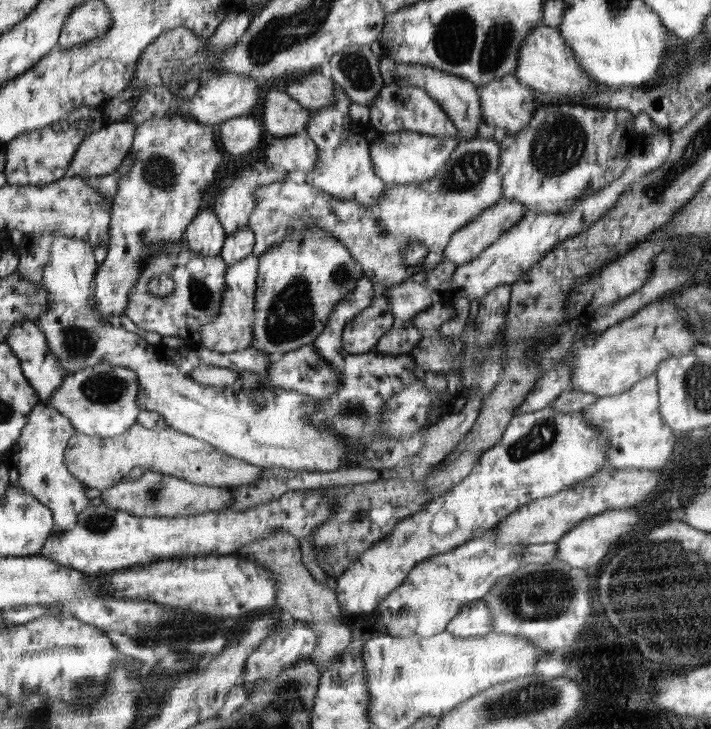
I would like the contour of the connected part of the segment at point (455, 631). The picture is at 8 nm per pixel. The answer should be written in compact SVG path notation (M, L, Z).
M483 599L464 605L447 627L447 632L458 638L484 636L490 633L491 611Z

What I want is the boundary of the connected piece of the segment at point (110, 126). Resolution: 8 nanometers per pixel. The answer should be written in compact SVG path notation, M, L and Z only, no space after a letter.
M130 119L106 123L100 130L89 134L72 158L71 176L100 177L120 169L120 164L131 152L135 128Z

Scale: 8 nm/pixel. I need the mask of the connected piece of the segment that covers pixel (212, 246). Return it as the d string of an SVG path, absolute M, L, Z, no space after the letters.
M212 205L202 207L184 231L184 243L199 255L219 255L226 238L224 227Z

